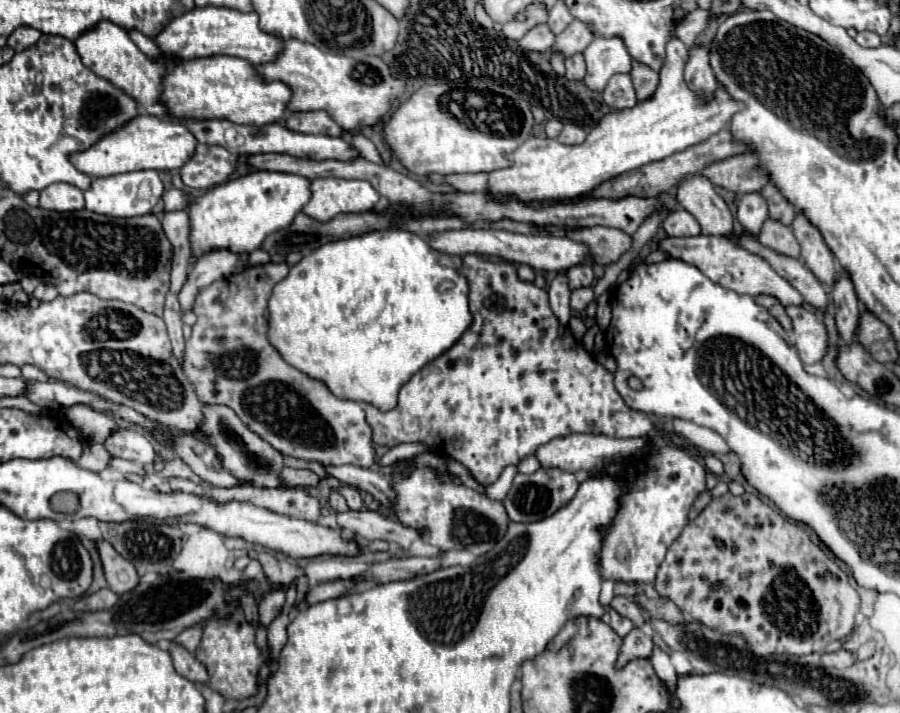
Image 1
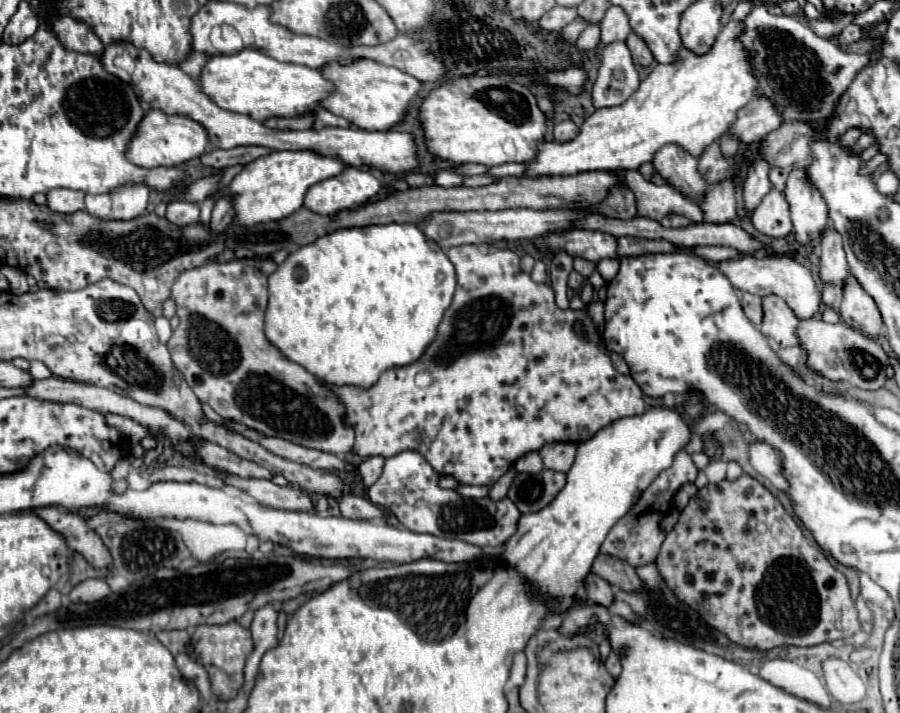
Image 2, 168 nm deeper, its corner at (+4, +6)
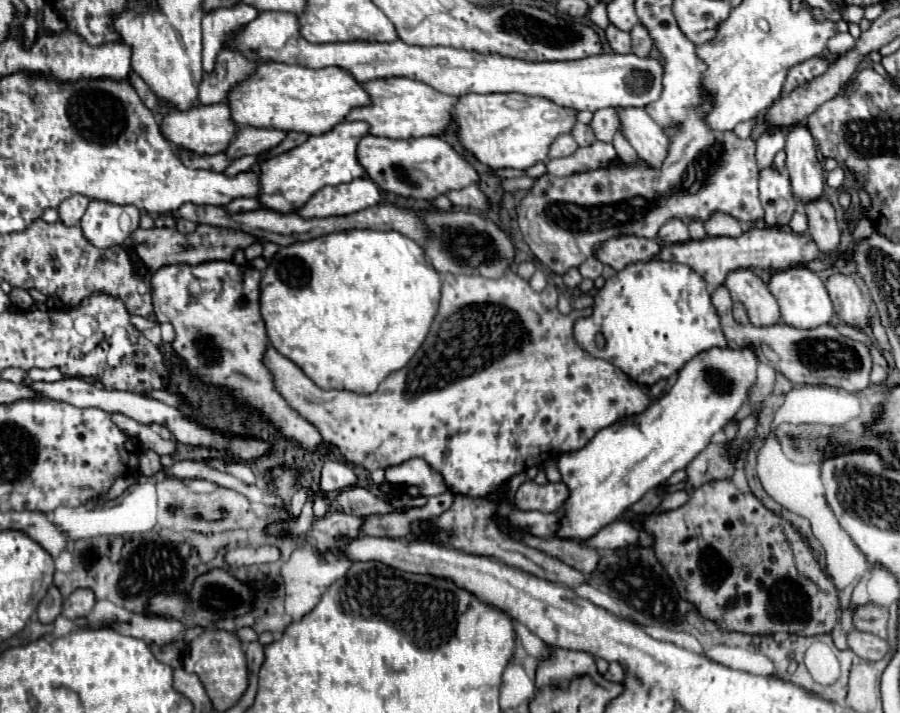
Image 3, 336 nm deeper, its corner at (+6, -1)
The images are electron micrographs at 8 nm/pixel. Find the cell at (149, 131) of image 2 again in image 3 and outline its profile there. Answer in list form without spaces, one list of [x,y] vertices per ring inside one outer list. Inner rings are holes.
[[[227,103],[197,105],[189,111],[171,111],[165,115],[161,129],[165,131],[165,137],[175,147],[189,147],[189,151],[197,151],[199,155],[215,155],[225,151],[237,133],[237,127],[231,119],[231,109]]]

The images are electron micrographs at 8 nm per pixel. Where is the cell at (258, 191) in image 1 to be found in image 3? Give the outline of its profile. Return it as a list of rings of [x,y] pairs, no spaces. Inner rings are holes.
[[[343,121],[333,131],[323,135],[311,135],[305,143],[295,149],[271,157],[261,163],[261,193],[259,201],[265,209],[293,213],[303,207],[309,197],[323,185],[351,183],[365,175],[363,165],[357,159],[359,141],[369,135],[369,125],[365,121]]]

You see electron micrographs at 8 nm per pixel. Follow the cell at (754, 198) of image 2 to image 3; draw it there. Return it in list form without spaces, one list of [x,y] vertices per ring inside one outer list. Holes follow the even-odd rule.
[[[767,127],[757,139],[757,165],[769,167],[777,151],[785,147],[785,131],[781,127]]]

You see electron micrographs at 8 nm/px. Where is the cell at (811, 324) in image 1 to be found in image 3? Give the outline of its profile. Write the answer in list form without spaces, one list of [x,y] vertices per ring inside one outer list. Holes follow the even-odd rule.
[[[733,269],[725,277],[725,285],[733,301],[745,305],[749,321],[757,327],[767,327],[779,323],[779,305],[771,295],[767,283],[755,275],[751,269]]]

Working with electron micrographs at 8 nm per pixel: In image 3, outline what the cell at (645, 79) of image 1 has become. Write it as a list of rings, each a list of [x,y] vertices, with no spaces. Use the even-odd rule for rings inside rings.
[[[637,23],[633,29],[631,29],[631,37],[633,37],[633,53],[635,55],[649,55],[651,53],[651,47],[653,47],[653,41],[649,37],[649,31],[645,29],[645,25]]]

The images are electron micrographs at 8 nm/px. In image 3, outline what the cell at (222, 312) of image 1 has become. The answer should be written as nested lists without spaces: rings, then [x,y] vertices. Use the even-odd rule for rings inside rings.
[[[207,261],[199,265],[183,265],[183,263],[165,265],[151,277],[151,297],[153,297],[155,315],[159,321],[169,321],[175,327],[177,337],[173,341],[173,349],[177,351],[179,357],[185,359],[191,371],[199,373],[201,379],[207,383],[231,387],[235,397],[245,399],[267,421],[279,427],[279,431],[287,439],[291,441],[295,439],[299,445],[313,451],[323,443],[319,431],[307,419],[301,419],[301,415],[297,415],[297,411],[293,411],[285,403],[285,399],[277,395],[273,387],[273,377],[269,375],[269,369],[263,365],[263,353],[269,341],[265,335],[265,323],[259,313],[259,281],[261,281],[261,271],[253,267],[235,265],[233,261]]]

